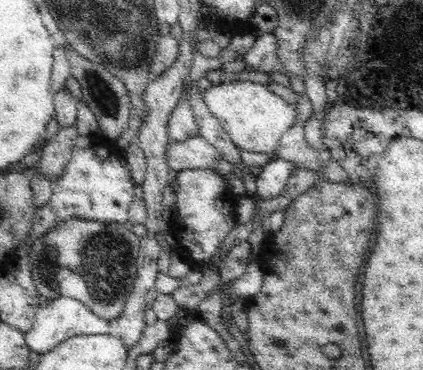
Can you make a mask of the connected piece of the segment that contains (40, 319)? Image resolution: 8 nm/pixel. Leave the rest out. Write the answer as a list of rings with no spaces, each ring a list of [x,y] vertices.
[[[58,297],[39,307],[30,330],[24,333],[24,339],[30,350],[44,354],[72,336],[109,335],[109,331],[110,321],[94,314],[84,303],[70,297]]]

